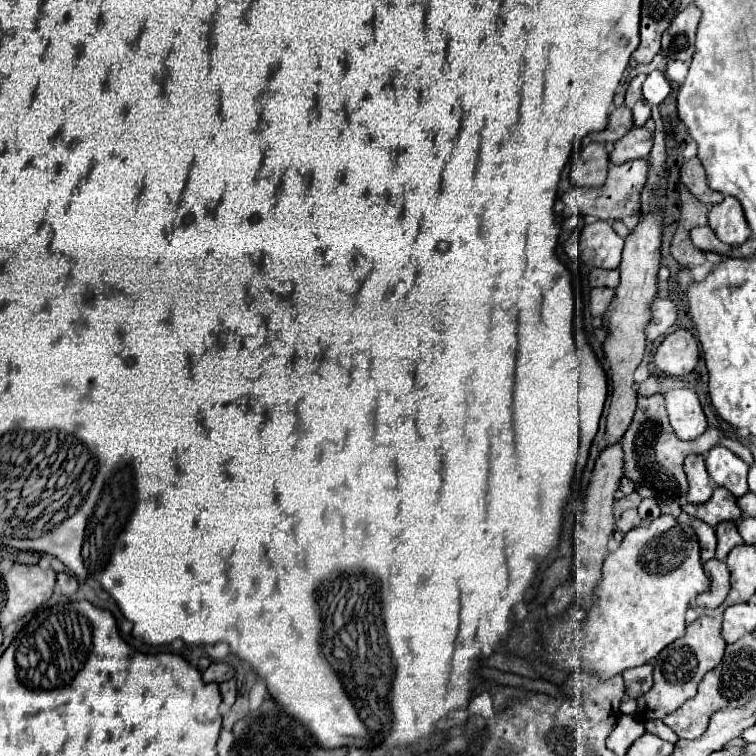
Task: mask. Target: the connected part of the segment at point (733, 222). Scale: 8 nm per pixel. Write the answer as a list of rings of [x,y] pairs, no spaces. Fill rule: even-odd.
[[[726,197],[722,203],[714,205],[708,213],[708,225],[718,239],[728,245],[742,245],[752,233],[736,197]]]

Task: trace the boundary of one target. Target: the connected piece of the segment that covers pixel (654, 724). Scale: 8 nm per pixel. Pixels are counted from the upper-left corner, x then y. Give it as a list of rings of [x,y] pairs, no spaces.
[[[650,720],[645,722],[645,728],[647,732],[650,732],[665,741],[670,742],[670,727],[665,725],[662,720]]]

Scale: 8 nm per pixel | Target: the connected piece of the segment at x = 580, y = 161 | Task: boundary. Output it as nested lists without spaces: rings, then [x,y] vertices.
[[[588,143],[572,155],[570,185],[576,187],[600,187],[606,181],[608,151],[602,143]]]

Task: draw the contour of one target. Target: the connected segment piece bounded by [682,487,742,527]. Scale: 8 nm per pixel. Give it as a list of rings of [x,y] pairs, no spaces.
[[[716,487],[714,495],[710,497],[710,501],[706,501],[704,505],[682,505],[682,511],[686,511],[688,515],[708,523],[710,527],[716,527],[722,521],[740,521],[742,513],[740,507],[736,505],[736,497],[732,497],[732,493],[724,487]]]

